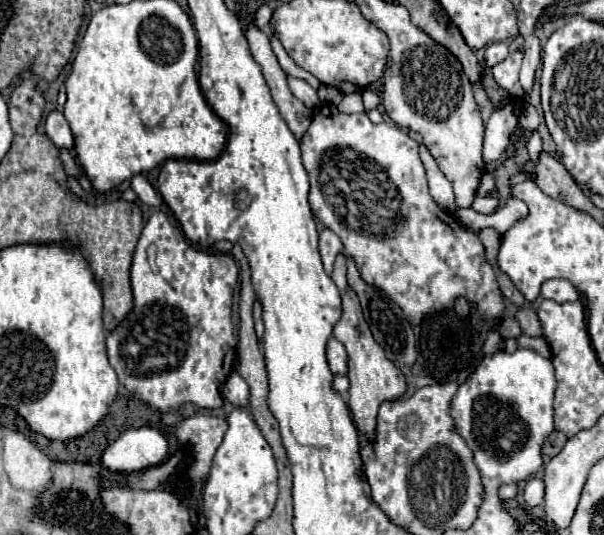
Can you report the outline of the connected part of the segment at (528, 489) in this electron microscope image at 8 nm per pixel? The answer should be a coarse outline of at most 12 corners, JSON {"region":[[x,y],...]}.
{"region":[[539,476],[525,482],[523,500],[527,508],[541,504],[543,484]]}

